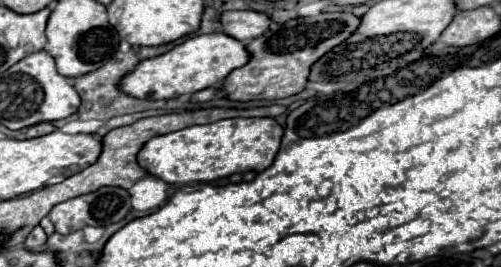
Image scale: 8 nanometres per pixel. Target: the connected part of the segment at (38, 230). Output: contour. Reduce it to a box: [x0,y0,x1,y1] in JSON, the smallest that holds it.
[24,225,48,251]

